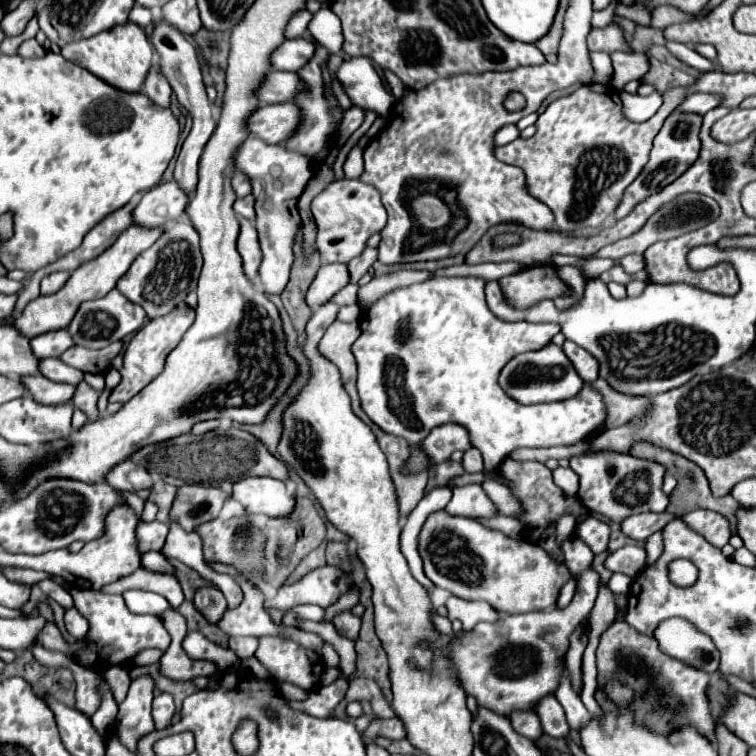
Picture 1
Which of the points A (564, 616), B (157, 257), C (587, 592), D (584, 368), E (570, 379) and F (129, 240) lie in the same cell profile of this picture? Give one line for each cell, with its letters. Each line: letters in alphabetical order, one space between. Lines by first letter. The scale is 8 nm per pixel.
A C
B
D
E
F

